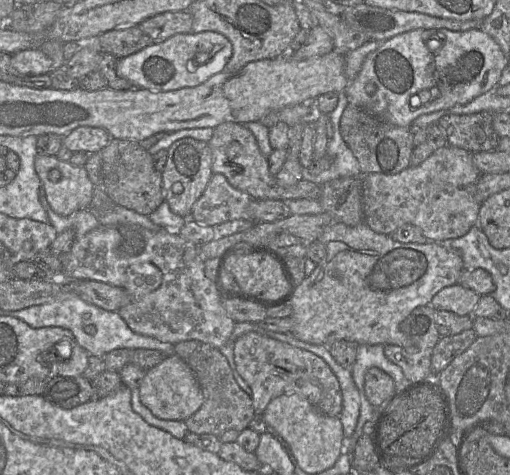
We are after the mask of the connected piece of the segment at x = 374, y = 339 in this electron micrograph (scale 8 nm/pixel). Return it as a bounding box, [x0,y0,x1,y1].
[288,222,464,348]

